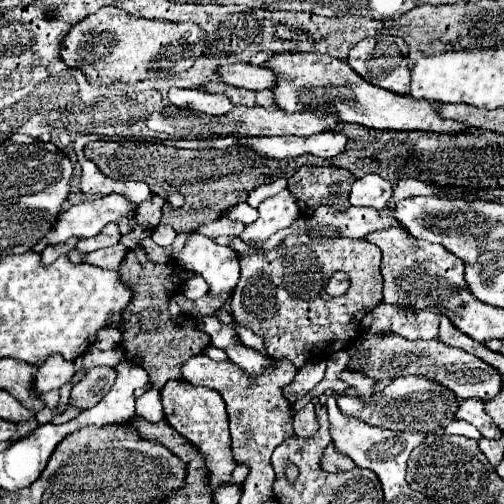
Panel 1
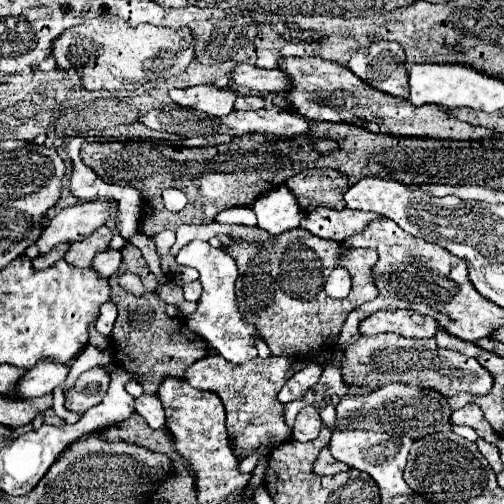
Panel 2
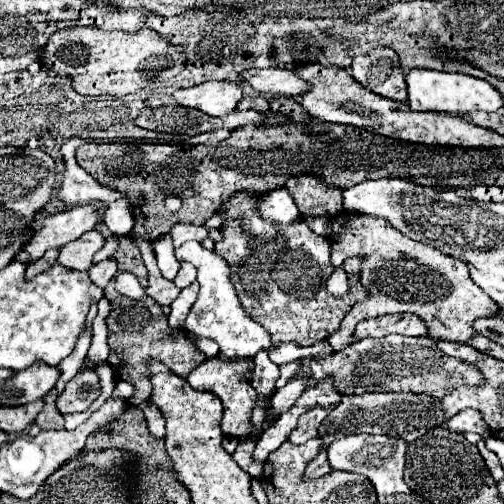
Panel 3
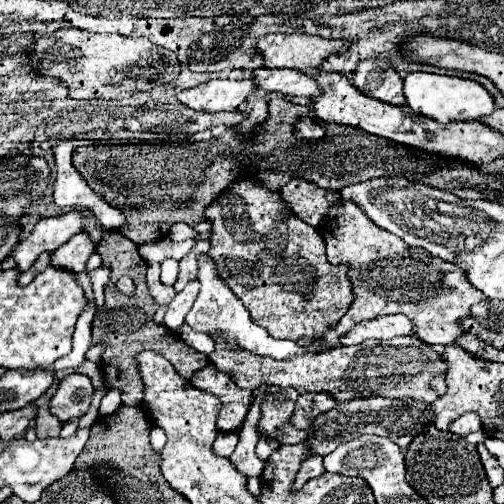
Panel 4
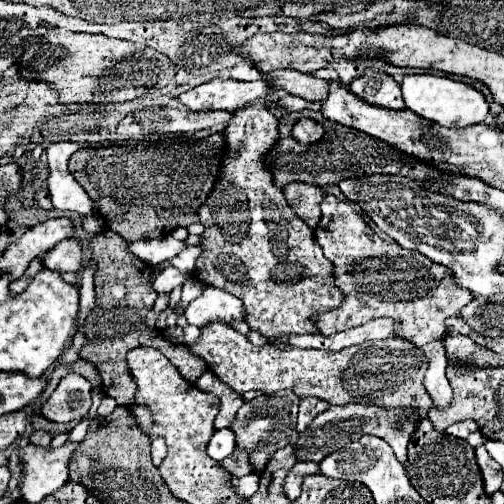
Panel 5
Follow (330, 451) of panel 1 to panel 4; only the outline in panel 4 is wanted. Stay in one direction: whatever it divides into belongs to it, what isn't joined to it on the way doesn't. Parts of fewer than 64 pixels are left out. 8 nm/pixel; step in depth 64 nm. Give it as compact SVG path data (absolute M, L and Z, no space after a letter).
M310 456L300 464L300 470L294 476L294 484L292 484L292 492L298 492L304 482L308 482L310 478L316 478L324 474L324 466L322 466L322 458L320 456Z

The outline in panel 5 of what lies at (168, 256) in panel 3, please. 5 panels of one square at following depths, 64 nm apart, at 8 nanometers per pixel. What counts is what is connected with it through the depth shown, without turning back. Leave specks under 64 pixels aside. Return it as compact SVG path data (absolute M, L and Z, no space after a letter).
M168 266L168 268L164 268L164 270L156 276L156 280L152 282L152 288L154 288L158 294L170 294L176 286L182 286L184 280L186 280L186 278L184 278L174 266Z

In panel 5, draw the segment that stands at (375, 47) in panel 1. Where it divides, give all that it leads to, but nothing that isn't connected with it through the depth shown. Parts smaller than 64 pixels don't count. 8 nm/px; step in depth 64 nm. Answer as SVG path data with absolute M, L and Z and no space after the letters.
M366 72L360 80L354 80L350 84L350 92L372 106L388 110L406 108L400 96L400 86L394 82L394 78L384 72Z

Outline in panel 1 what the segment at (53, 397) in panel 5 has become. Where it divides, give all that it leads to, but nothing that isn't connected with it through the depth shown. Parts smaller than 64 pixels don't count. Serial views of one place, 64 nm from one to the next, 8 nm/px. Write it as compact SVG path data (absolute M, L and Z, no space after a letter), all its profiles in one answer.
M108 366L90 368L82 376L82 380L72 388L68 404L78 410L88 410L96 406L108 394L108 388L112 388L114 380L116 380L114 368L108 368Z

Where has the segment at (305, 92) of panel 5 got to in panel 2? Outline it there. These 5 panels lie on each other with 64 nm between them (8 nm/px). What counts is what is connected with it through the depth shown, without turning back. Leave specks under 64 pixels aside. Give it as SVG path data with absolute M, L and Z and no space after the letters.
M238 64L232 70L232 80L238 86L246 86L258 94L264 94L264 92L286 94L294 88L292 80L286 76L284 70L266 70L250 64Z

